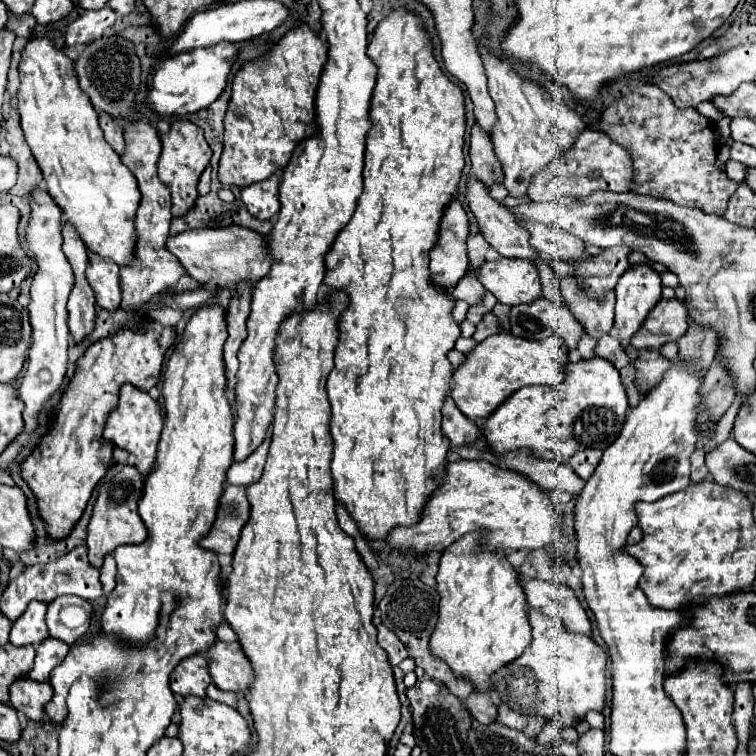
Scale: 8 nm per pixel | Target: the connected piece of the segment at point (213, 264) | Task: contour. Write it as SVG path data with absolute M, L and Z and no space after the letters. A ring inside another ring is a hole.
M223 227L223 229L193 229L179 235L169 235L165 249L173 253L185 267L185 273L197 283L213 283L217 287L233 287L239 283L257 285L271 267L271 255L267 253L265 237L245 227Z

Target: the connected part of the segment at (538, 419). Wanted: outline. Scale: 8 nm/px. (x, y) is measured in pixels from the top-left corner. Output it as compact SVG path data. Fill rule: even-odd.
M603 357L567 363L565 381L557 387L529 385L515 391L487 417L485 437L493 451L531 449L539 459L567 463L581 449L607 449L627 417L627 393L619 371Z

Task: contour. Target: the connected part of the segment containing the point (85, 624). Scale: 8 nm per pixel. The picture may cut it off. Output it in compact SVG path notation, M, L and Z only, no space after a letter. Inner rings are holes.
M65 595L49 603L47 607L47 627L53 639L73 645L89 629L91 605L75 595Z

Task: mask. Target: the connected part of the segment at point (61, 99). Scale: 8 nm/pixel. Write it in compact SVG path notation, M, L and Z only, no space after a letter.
M31 35L19 55L21 61L17 67L19 69L17 99L21 111L21 127L33 151L33 157L37 159L43 171L43 179L49 195L59 207L63 207L63 219L71 221L71 225L75 227L75 231L79 231L79 237L83 239L87 249L91 249L101 257L115 259L115 263L121 267L131 263L133 259L131 247L135 247L133 217L135 217L135 207L139 207L141 195L137 189L137 179L119 159L119 155L123 153L121 127L107 113L99 113L99 121L97 121L95 107L91 105L87 95L83 95L83 91L79 89L79 79L73 69L73 61L63 51L55 49L53 39L43 35Z

